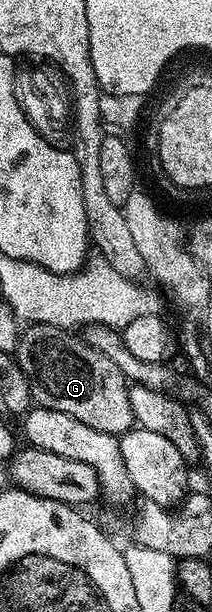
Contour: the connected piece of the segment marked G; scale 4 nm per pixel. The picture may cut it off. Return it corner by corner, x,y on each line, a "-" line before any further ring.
30,323
21,330
16,356
30,384
31,398
41,408
64,411
96,431
121,435
135,428
130,385
120,367
74,335
59,325

